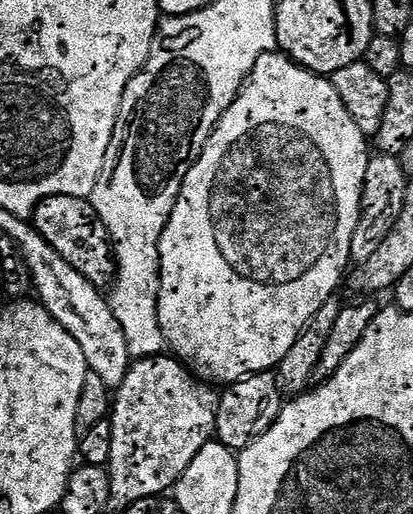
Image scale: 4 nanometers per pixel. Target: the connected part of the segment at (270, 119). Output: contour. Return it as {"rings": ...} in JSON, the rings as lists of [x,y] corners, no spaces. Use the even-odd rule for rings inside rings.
{"rings":[[[279,51],[266,53],[257,59],[253,71],[243,83],[242,91],[224,111],[222,119],[205,143],[197,163],[193,163],[189,175],[185,175],[179,198],[173,207],[173,215],[169,215],[169,223],[159,240],[161,331],[167,341],[167,349],[200,381],[215,387],[226,387],[234,381],[252,377],[255,373],[274,370],[281,363],[281,359],[285,359],[289,347],[297,343],[297,335],[301,335],[309,319],[313,319],[313,315],[317,315],[317,311],[325,307],[329,298],[336,296],[335,288],[344,284],[345,274],[352,264],[351,244],[355,241],[355,232],[359,229],[359,213],[361,217],[363,209],[363,180],[369,160],[367,145],[369,149],[368,138],[363,136],[361,127],[353,123],[353,117],[345,111],[341,97],[326,76],[310,73],[308,69],[301,68],[296,61]]]}

